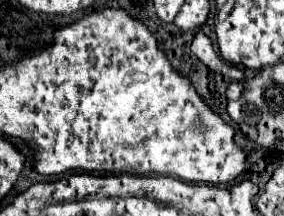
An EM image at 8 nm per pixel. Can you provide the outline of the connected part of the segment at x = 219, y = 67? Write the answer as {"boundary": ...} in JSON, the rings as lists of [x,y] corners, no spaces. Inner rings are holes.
{"boundary":[[[198,31],[198,33],[194,35],[192,53],[196,53],[196,57],[198,57],[208,69],[212,69],[212,71],[216,71],[216,73],[220,73],[220,75],[226,75],[226,77],[230,77],[230,79],[234,79],[234,81],[244,79],[244,73],[242,73],[240,67],[230,65],[230,63],[226,63],[224,59],[220,59],[220,57],[216,55],[216,51],[214,51],[214,47],[212,47],[212,41],[210,41],[208,35],[204,35],[202,31]]]}

